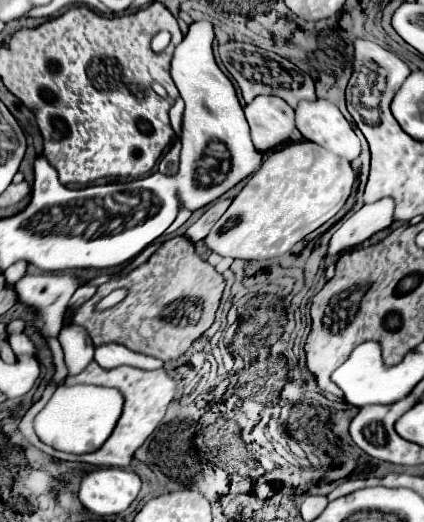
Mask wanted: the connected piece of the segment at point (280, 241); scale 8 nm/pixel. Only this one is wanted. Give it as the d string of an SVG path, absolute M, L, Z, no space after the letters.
M310 140L294 142L280 150L270 152L264 164L260 166L260 170L252 174L248 184L232 200L230 208L224 212L224 216L214 224L210 234L204 238L206 246L220 256L242 258L242 260L266 260L266 258L276 258L286 254L296 242L300 242L310 232L320 228L344 206L356 180L356 174L350 165L352 161Z

